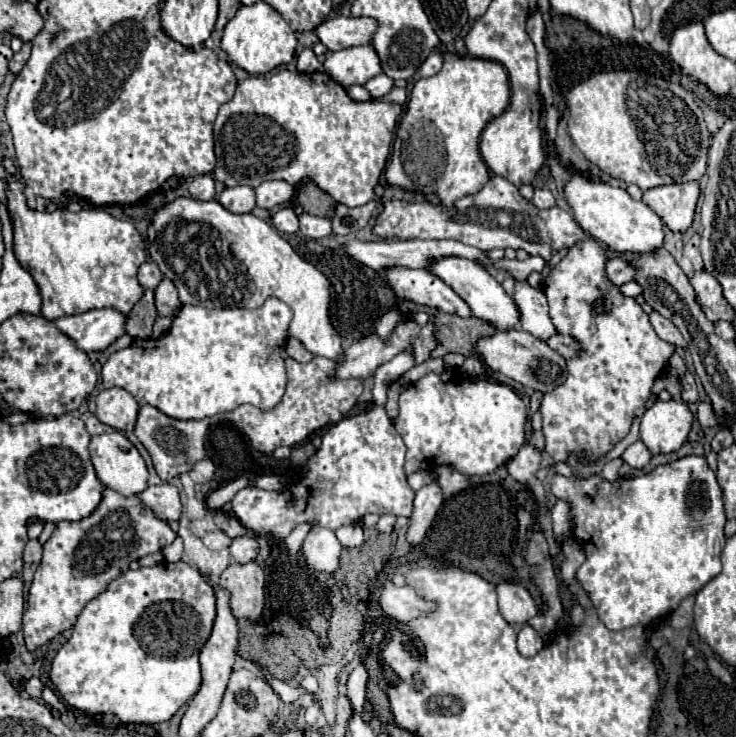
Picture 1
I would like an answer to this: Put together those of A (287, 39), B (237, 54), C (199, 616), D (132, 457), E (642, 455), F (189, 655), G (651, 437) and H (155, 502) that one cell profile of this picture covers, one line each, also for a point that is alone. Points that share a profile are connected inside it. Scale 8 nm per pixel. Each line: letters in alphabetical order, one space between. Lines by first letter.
A B
C F
D
E
G
H

